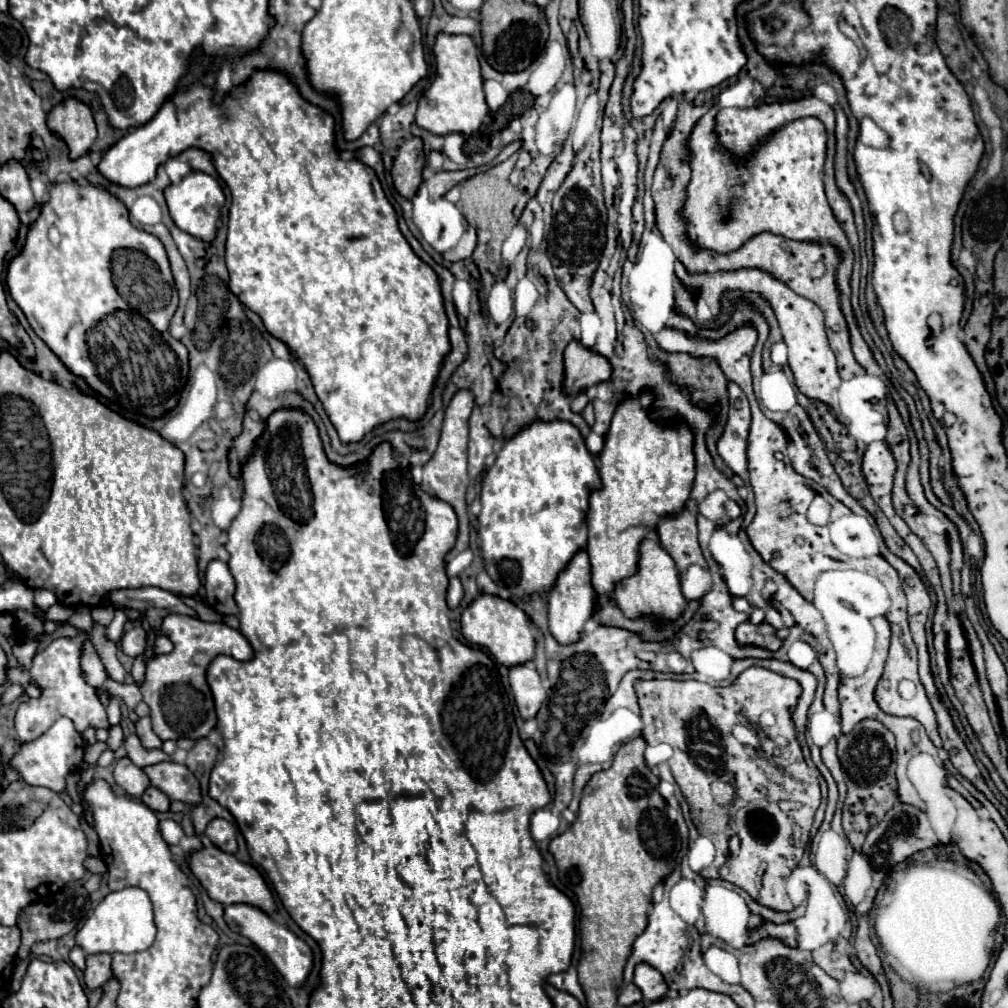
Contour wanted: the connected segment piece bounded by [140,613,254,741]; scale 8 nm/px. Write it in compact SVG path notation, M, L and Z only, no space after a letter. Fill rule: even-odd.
M176 613L166 615L162 621L162 633L174 643L174 651L168 655L154 655L148 661L146 679L140 685L144 703L150 707L152 729L162 741L166 739L176 741L180 737L188 737L188 739L206 737L216 725L214 701L206 683L208 663L216 655L230 655L234 659L248 661L252 659L254 651L248 639L240 631L224 623L206 623L190 615L176 615ZM178 687L190 689L190 691L176 691ZM186 693L192 693L192 695L186 695Z

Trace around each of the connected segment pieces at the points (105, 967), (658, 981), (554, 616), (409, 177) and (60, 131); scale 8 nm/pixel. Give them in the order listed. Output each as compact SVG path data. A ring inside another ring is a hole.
M98 953L98 955L88 955L86 957L86 969L84 969L84 981L88 985L88 989L96 989L100 985L104 985L110 977L112 977L112 969L110 969L110 955L106 953Z
M638 963L634 969L634 983L638 985L638 989L642 991L646 1001L654 1001L666 995L668 985L664 981L664 977L648 963Z
M582 549L570 559L566 569L558 573L556 583L548 593L548 603L550 603L548 623L550 623L550 633L556 637L556 641L560 641L562 645L568 645L576 641L576 637L580 637L580 633L584 631L584 623L592 617L594 599L596 599L596 593L592 587L590 561L588 561L588 553Z
M412 137L404 141L392 165L394 187L406 199L412 199L422 183L422 169L426 165L426 157L424 157L424 149L420 147L424 147L420 137Z
M66 97L48 113L48 127L66 141L72 159L82 157L98 135L92 109L76 97Z

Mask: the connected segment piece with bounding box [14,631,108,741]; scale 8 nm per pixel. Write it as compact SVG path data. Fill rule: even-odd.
M78 631L74 637L54 639L48 647L44 647L40 653L34 655L30 677L38 685L40 697L38 699L28 699L26 703L22 703L16 709L14 727L16 727L16 733L18 733L18 741L34 741L42 733L46 733L50 729L50 725L60 717L72 719L78 733L82 733L88 727L96 727L96 729L106 729L108 727L106 709L104 709L96 689L88 685L86 673L84 673L82 663L80 663L84 643L88 639L90 639L90 635L86 631Z

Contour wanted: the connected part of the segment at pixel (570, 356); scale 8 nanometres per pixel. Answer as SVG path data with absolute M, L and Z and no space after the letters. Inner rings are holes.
M570 341L564 351L566 367L566 391L580 391L582 387L606 381L612 373L612 363L608 357L584 347L580 341Z

